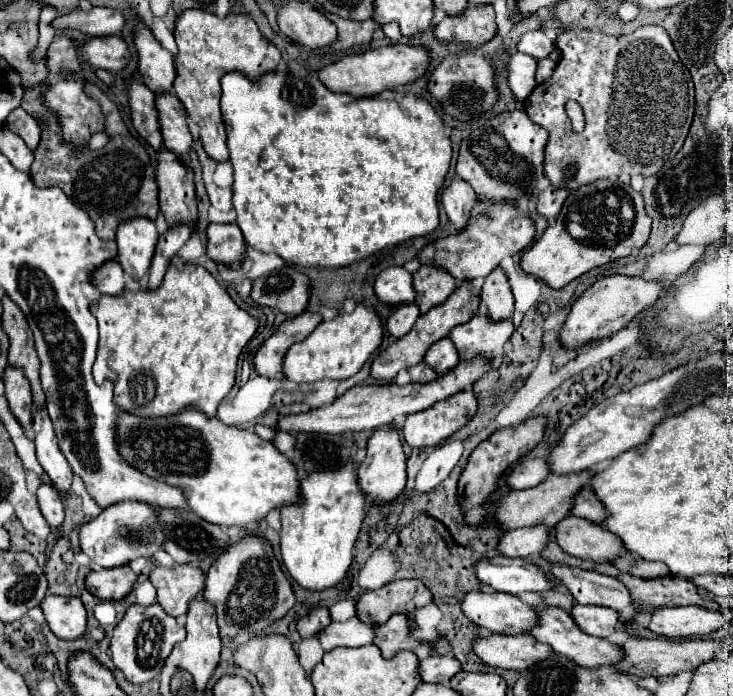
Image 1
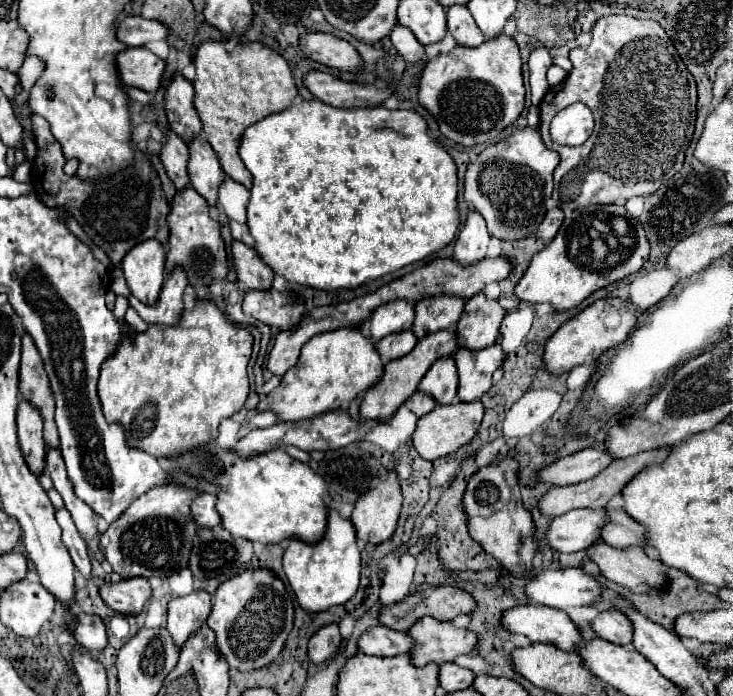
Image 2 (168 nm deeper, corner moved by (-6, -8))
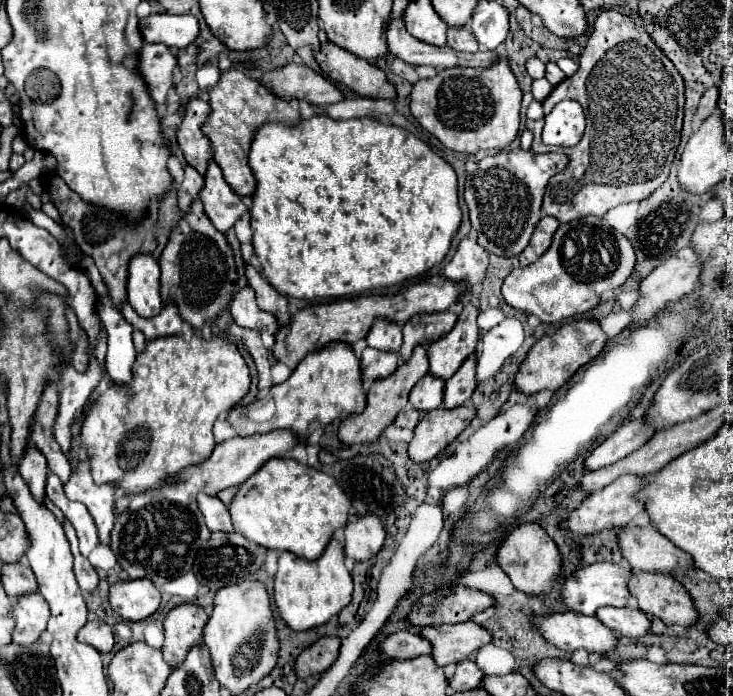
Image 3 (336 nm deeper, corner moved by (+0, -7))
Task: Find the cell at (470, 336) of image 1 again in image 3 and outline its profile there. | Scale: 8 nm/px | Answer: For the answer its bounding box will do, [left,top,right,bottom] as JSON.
[443,356,477,410]

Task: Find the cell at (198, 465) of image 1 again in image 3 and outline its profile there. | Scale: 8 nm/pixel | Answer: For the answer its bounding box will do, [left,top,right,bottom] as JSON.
[229,458,351,560]

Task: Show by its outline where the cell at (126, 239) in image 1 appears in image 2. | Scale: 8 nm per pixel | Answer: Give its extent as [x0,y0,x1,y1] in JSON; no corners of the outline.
[123,239,165,305]

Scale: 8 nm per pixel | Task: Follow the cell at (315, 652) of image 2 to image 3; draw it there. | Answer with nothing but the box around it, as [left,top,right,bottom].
[295,638,341,680]

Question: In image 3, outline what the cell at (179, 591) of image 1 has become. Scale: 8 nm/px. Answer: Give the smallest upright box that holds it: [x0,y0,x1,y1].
[163,604,209,668]

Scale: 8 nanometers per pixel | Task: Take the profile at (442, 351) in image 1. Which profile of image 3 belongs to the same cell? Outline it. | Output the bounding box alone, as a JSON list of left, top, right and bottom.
[409,374,443,412]

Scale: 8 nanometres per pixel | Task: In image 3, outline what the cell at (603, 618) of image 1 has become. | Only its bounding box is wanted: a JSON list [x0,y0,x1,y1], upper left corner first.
[597,606,651,638]

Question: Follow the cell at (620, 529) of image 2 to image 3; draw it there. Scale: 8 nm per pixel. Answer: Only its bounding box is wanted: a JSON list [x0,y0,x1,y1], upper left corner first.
[619,528,693,574]

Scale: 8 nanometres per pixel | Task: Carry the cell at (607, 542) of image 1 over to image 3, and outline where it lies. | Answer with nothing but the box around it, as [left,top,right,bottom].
[629,572,699,628]

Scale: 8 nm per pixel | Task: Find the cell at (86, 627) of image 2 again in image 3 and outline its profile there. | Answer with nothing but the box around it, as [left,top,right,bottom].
[77,620,115,654]

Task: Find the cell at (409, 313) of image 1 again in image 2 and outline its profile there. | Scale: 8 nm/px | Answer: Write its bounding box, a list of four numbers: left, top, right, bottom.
[377,329,417,359]

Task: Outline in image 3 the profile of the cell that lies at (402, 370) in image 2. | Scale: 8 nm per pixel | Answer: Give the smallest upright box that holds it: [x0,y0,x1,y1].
[339,346,429,446]

